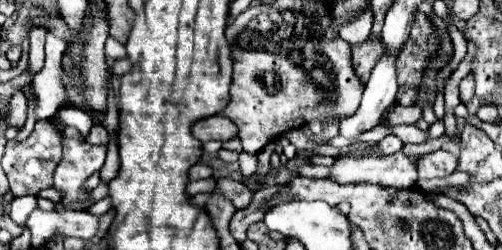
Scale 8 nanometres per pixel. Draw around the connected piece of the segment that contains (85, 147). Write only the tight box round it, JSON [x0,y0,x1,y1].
[55,139,105,203]

